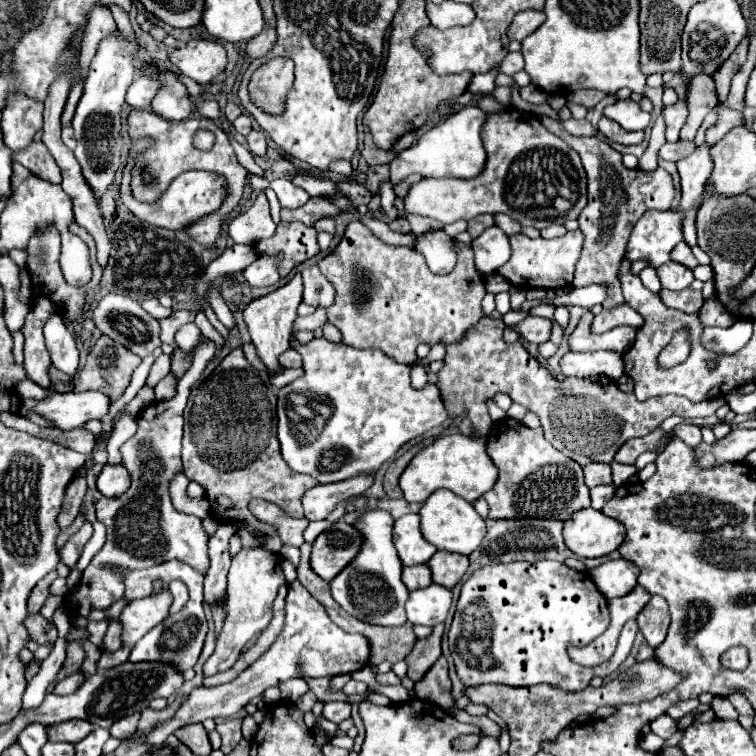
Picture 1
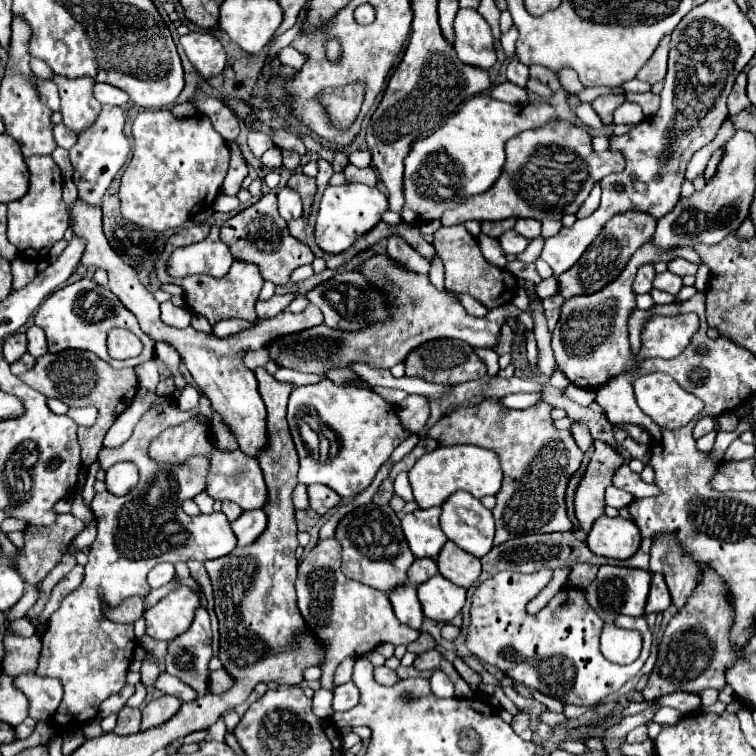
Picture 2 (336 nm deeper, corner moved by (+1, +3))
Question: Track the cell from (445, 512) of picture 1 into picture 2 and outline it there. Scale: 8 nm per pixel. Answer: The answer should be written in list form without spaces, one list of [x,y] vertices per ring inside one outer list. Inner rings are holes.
[[[455,492],[441,504],[441,528],[451,542],[477,558],[493,546],[493,514],[467,492]]]

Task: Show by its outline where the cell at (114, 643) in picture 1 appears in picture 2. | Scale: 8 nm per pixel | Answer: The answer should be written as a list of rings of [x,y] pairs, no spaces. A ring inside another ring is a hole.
[[[127,598],[127,602],[123,602],[119,608],[105,610],[105,614],[107,614],[107,618],[111,618],[115,622],[133,624],[135,620],[139,620],[143,616],[143,600],[141,598]]]

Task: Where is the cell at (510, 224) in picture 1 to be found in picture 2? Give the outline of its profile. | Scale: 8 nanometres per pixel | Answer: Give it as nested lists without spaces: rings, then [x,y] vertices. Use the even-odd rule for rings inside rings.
[[[517,220],[515,230],[525,238],[537,238],[541,236],[541,222],[539,220]]]

